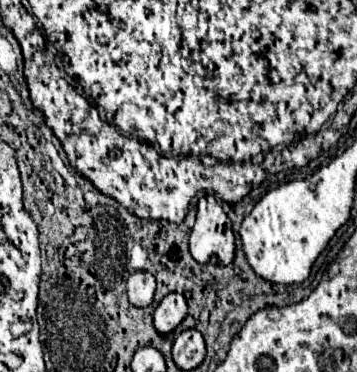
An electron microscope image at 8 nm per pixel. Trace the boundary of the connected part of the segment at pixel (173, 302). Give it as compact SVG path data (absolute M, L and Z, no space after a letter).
M170 292L164 300L156 306L154 312L154 326L160 334L172 332L188 314L186 298L180 292Z

